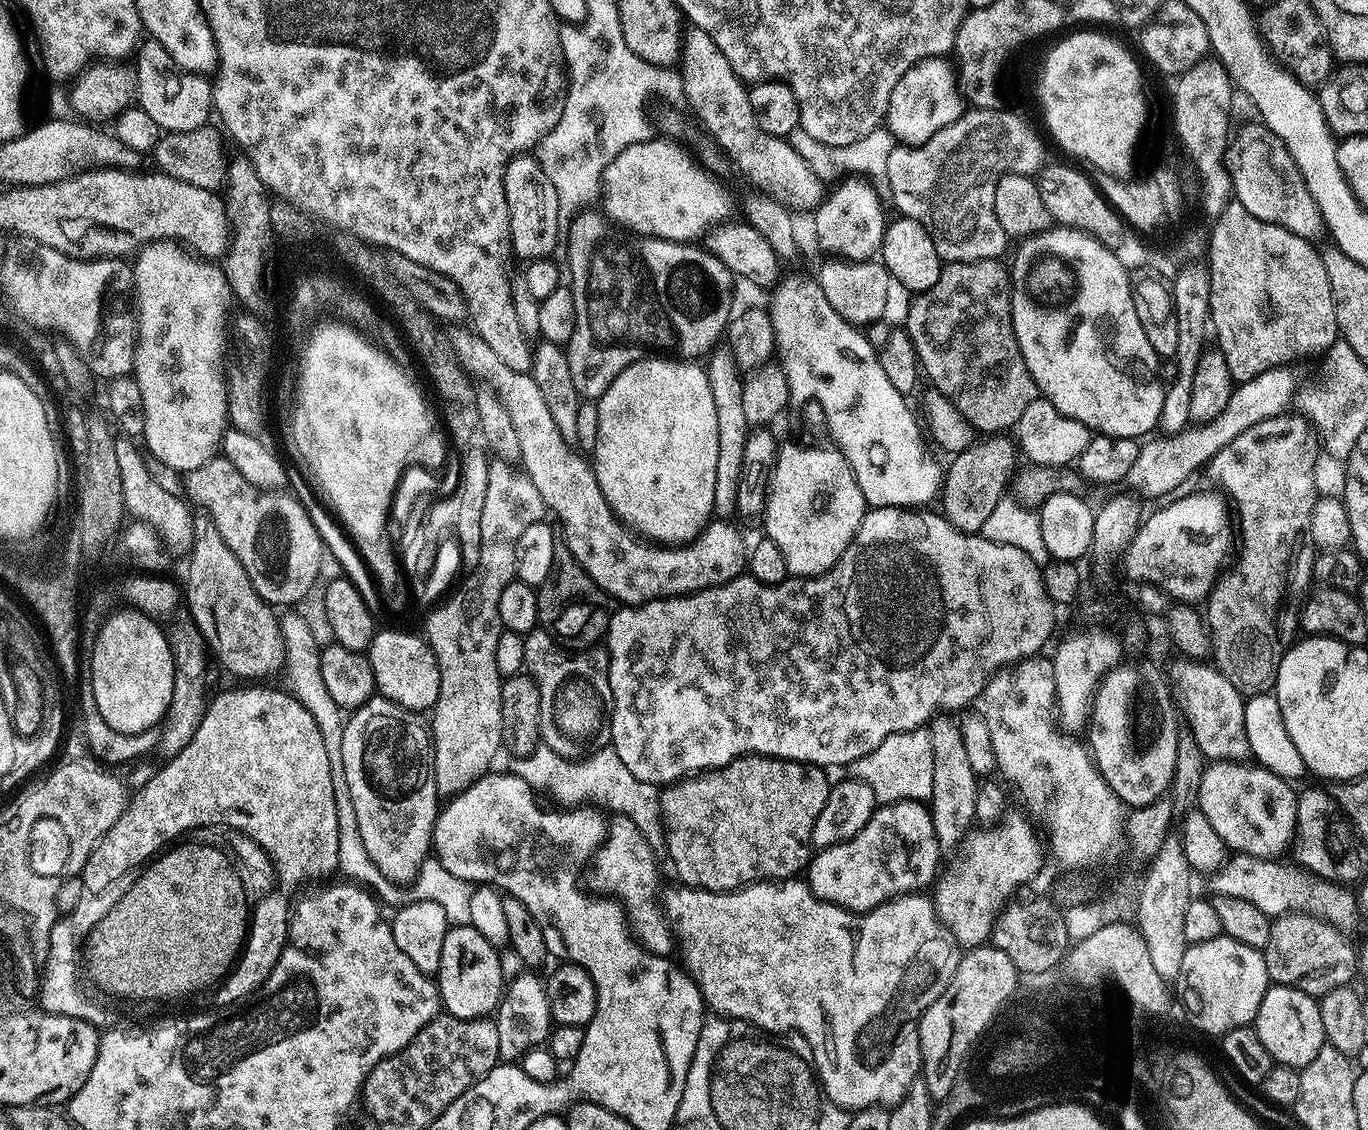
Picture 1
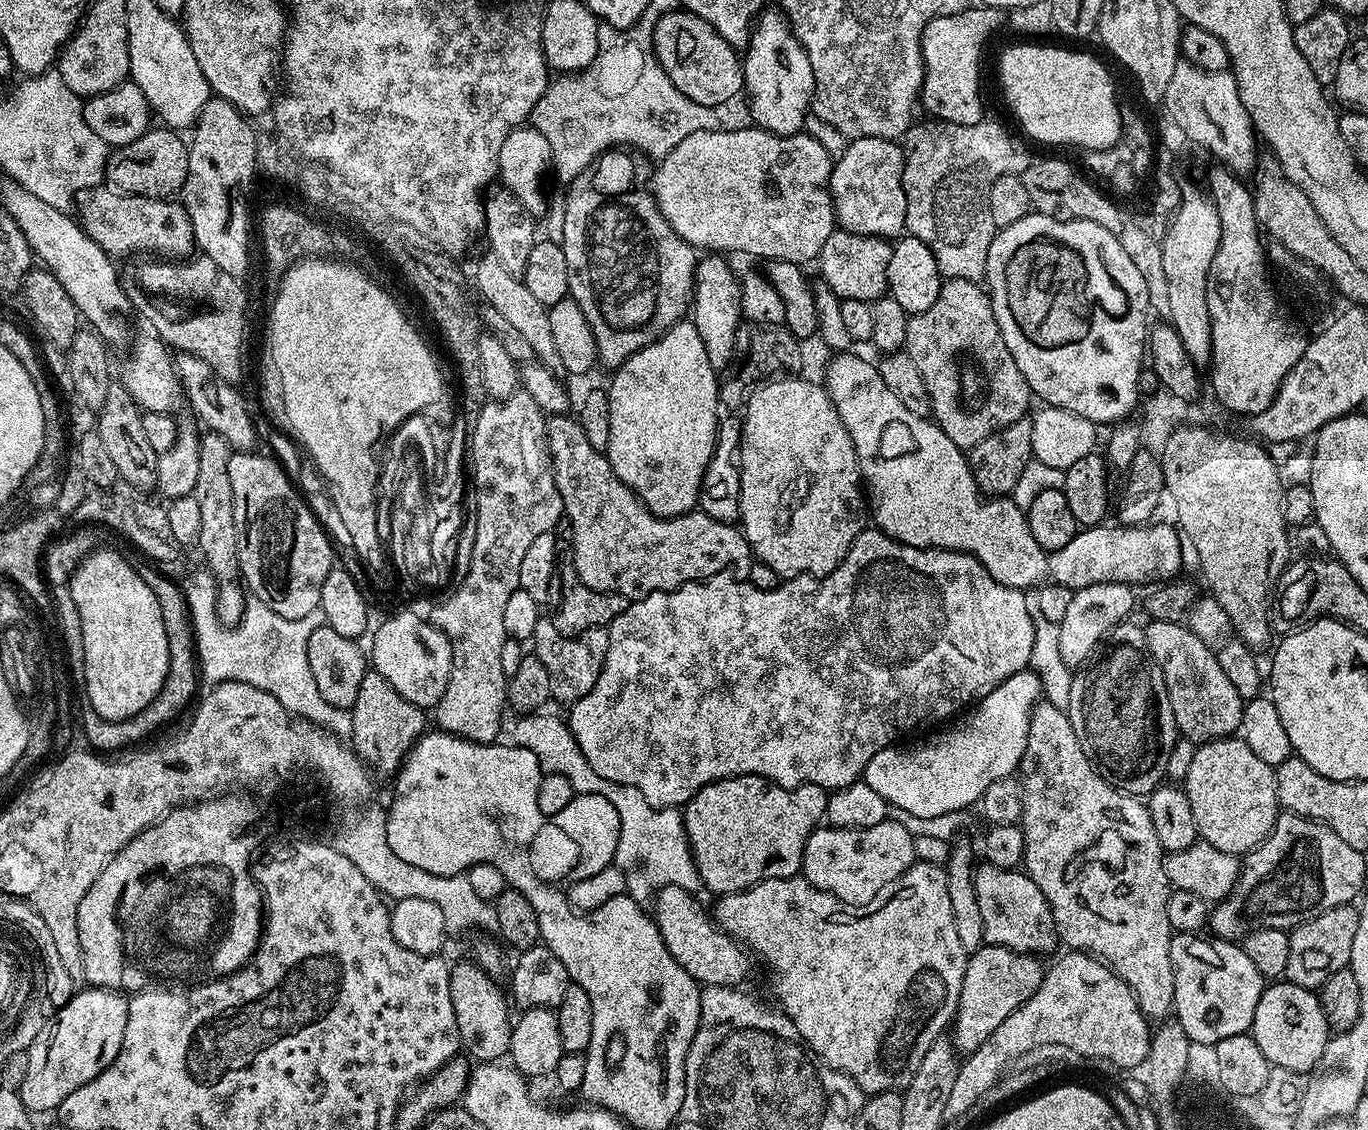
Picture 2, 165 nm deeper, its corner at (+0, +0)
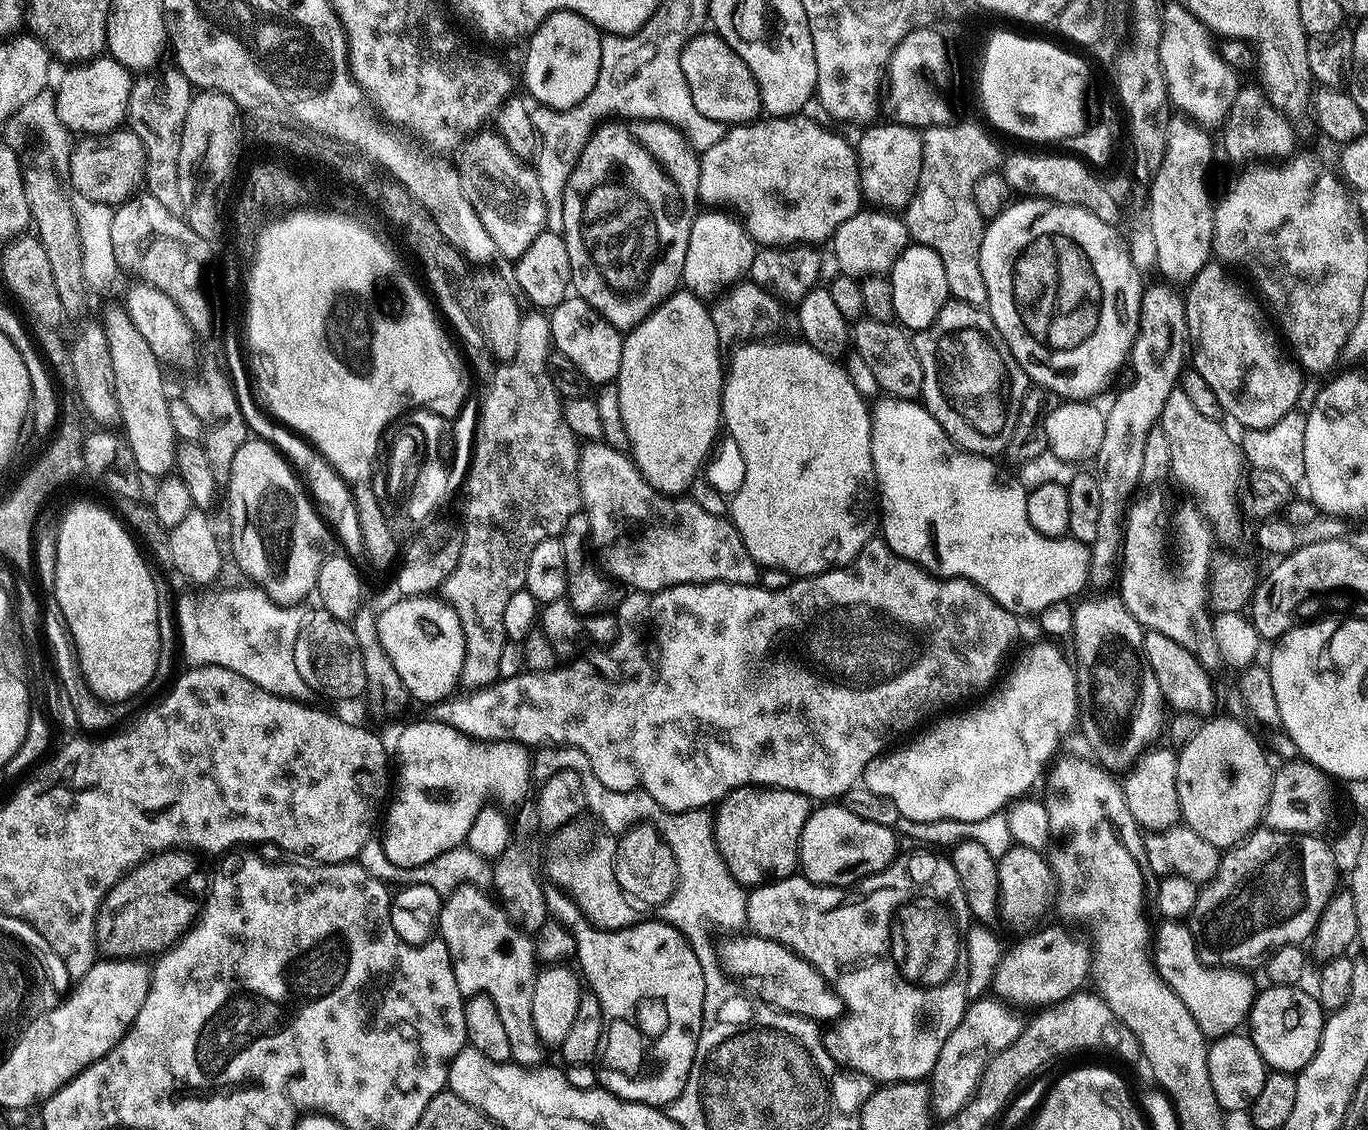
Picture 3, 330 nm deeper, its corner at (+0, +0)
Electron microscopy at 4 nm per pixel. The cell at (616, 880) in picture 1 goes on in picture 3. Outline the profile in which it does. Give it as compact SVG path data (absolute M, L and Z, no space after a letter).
M732 934L728 941L723 945L722 943L718 948L718 955L720 958L721 967L725 972L728 973L729 977L737 978L736 976L741 976L744 980L757 980L760 983L760 993L758 993L759 999L763 1001L765 1005L771 1006L773 1008L779 1008L781 1012L788 1012L792 1016L801 1016L804 1020L814 1020L817 1022L823 1022L823 1020L832 1020L831 1022L836 1022L841 1019L845 1015L846 1009L843 1002L840 1000L840 995L833 990L830 985L825 982L824 975L819 972L813 964L810 962L806 962L800 957L797 952L791 952L788 947L784 944L779 944L777 940L771 940L770 938L762 938L761 936L757 936L755 934L747 934L748 936L736 936L740 934Z

